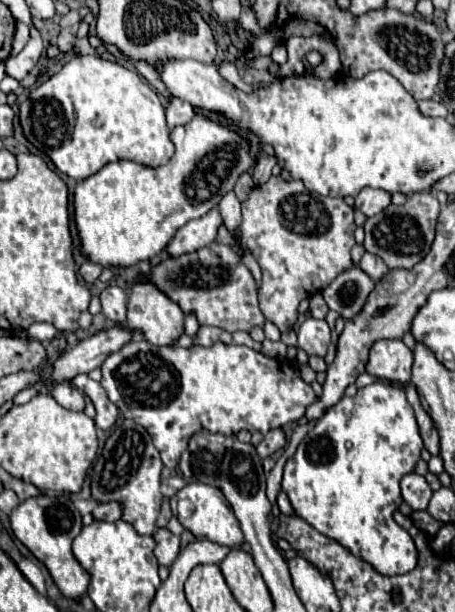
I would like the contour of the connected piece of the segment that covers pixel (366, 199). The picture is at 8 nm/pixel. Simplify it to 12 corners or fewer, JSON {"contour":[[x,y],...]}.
{"contour":[[363,188],[355,208],[375,216],[389,204],[391,194],[379,188]]}

